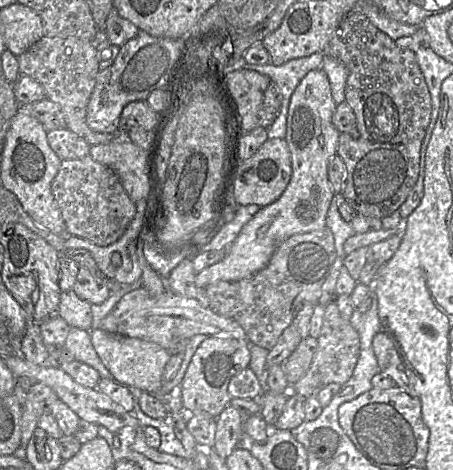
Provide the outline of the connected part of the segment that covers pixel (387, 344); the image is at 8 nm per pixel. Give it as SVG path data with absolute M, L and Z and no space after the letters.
M385 331L378 332L372 339L372 349L379 370L392 378L396 386L408 395L418 397L414 383L407 374L390 335Z

